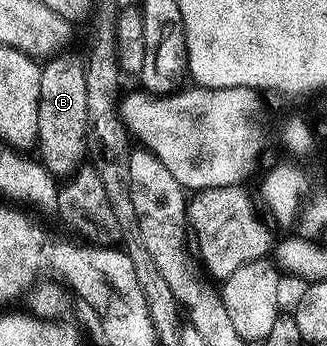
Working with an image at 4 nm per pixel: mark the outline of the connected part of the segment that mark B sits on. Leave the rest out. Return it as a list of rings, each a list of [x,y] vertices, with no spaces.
[[[71,49],[63,50],[61,53],[47,58],[42,67],[40,77],[40,97],[38,98],[38,141],[37,150],[42,150],[40,154],[41,162],[46,164],[51,175],[55,177],[66,177],[83,166],[87,158],[87,128],[88,128],[88,104],[87,104],[87,84],[86,76],[87,60],[77,55]]]

